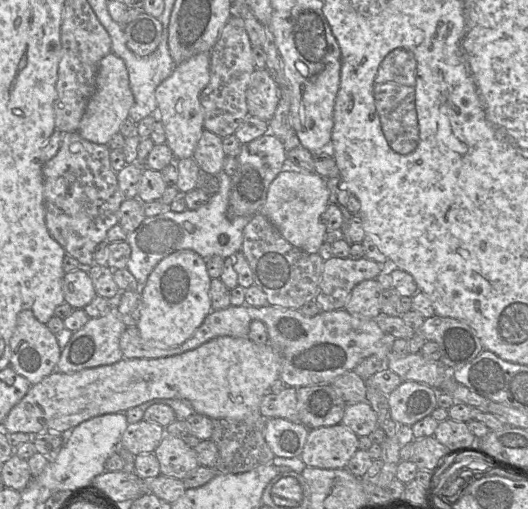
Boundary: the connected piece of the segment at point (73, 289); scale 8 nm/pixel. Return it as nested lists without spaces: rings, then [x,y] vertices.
[[[78,268],[65,273],[63,278],[64,302],[74,309],[84,308],[96,296],[87,268]]]

